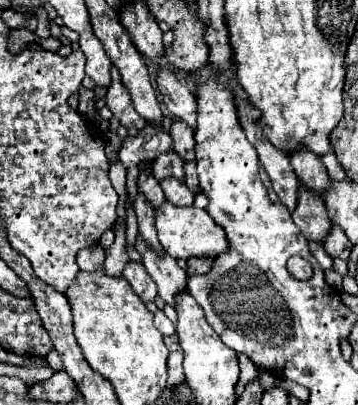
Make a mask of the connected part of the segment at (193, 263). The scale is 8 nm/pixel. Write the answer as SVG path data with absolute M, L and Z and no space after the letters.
M193 257L193 259L187 259L187 275L205 275L211 265L213 265L215 259L209 259L209 257Z

